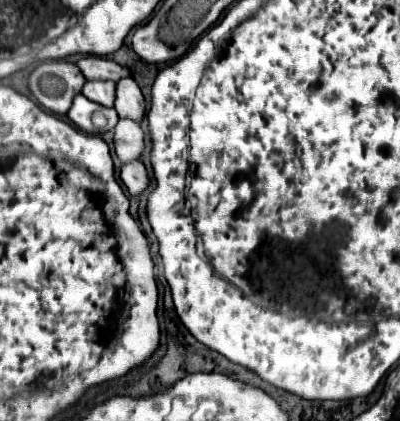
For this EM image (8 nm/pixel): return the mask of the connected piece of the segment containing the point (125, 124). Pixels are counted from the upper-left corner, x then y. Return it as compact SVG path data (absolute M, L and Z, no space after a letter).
M119 119L119 123L113 129L115 133L115 153L125 163L131 159L139 159L143 151L143 131L137 121L133 119Z

